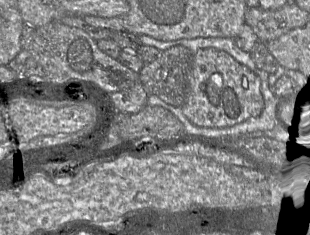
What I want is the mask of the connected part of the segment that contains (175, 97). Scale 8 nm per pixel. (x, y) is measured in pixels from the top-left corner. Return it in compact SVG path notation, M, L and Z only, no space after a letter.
M176 45L161 51L152 62L145 63L139 72L139 81L148 96L156 95L172 106L182 107L191 92L192 68L192 51Z

